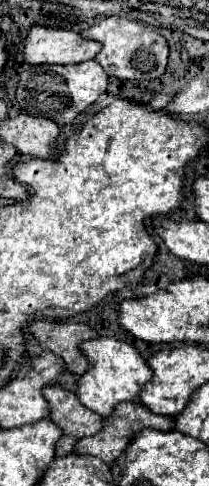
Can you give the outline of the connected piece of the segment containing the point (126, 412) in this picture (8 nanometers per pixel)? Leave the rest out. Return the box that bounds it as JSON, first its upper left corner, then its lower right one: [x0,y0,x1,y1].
[75,401,175,465]

